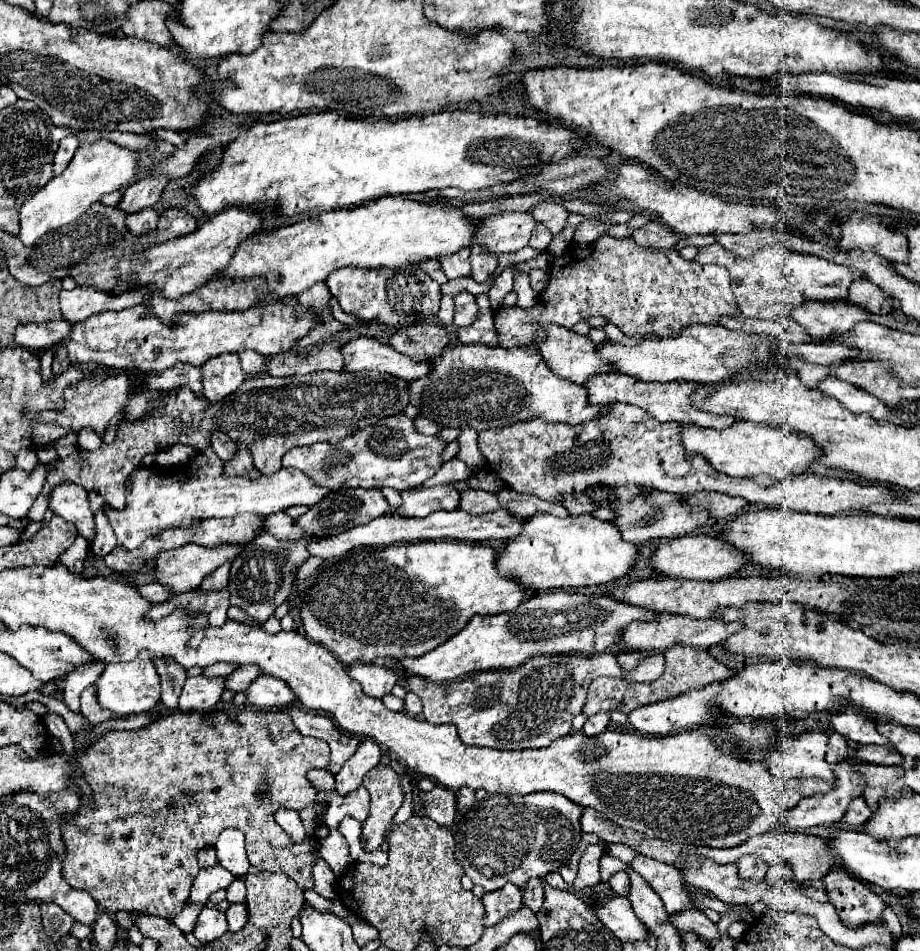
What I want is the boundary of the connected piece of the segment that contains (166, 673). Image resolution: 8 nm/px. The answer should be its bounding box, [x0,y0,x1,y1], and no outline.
[154,657,186,711]

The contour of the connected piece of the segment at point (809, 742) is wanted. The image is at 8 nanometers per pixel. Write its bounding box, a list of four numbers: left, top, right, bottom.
[768,731,834,781]

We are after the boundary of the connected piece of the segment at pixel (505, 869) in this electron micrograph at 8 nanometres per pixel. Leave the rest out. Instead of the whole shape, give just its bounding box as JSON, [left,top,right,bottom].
[454,791,582,891]

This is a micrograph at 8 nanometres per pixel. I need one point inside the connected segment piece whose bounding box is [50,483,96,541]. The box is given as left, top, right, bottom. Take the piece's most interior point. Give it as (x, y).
(69, 501)

